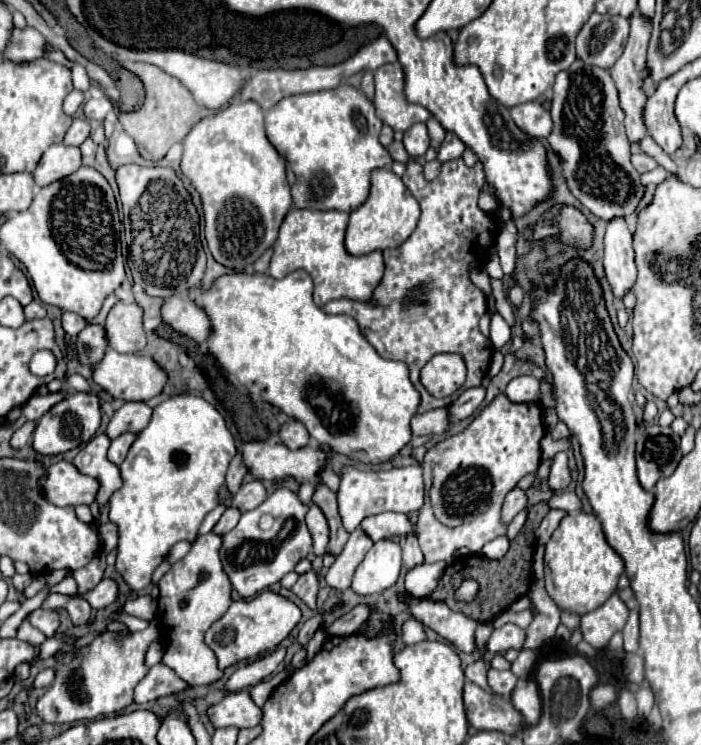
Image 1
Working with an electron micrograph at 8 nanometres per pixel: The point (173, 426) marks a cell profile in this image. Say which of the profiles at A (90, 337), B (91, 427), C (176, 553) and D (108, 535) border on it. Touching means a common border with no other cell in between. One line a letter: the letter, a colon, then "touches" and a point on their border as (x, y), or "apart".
A: apart
B: apart
C: touches (176, 543)
D: touches (116, 531)

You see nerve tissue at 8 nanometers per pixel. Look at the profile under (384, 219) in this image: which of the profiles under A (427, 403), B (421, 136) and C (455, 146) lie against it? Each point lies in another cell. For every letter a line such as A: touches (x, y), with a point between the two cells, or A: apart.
A: touches (418, 218)
B: apart
C: apart

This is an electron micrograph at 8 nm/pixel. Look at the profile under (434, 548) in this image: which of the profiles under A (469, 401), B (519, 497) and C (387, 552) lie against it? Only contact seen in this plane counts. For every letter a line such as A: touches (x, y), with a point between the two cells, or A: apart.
A: touches (475, 414)
B: touches (502, 505)
C: apart

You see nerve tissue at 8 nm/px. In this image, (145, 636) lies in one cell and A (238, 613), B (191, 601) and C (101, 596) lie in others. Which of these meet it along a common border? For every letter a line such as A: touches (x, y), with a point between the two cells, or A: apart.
A: apart
B: touches (158, 628)
C: apart

